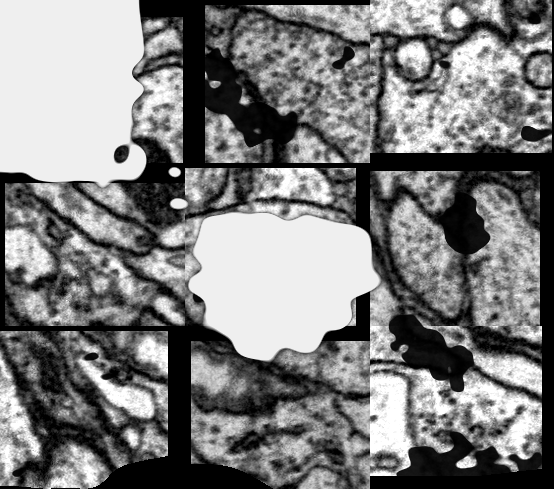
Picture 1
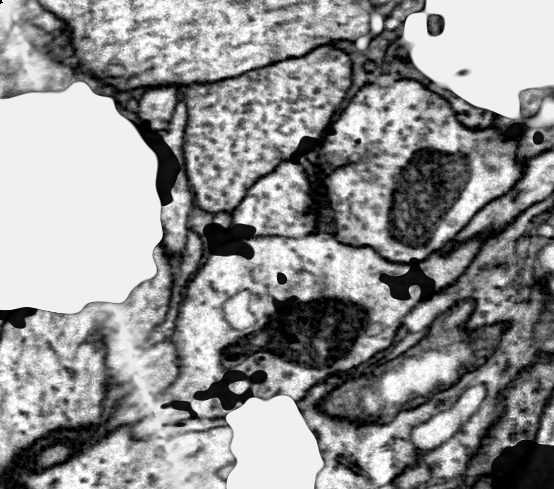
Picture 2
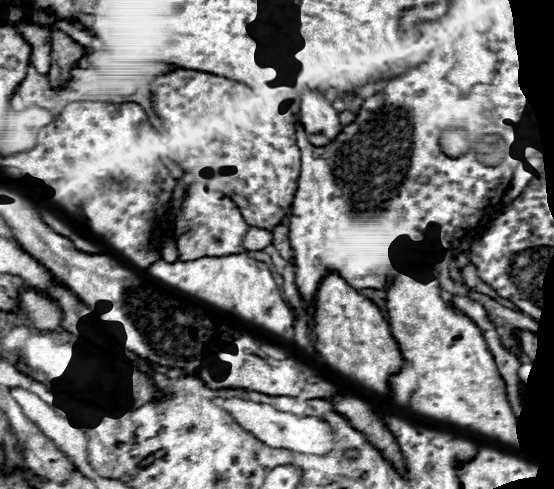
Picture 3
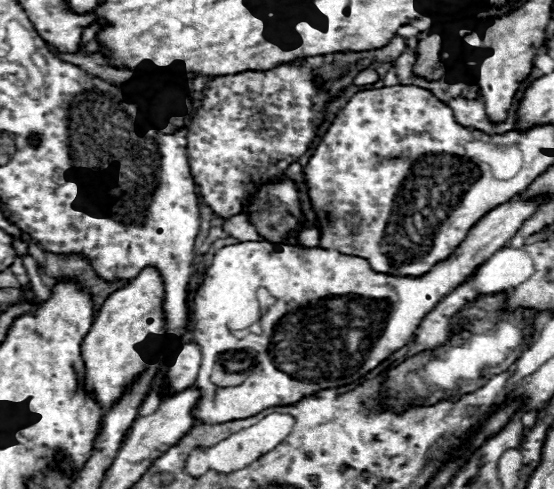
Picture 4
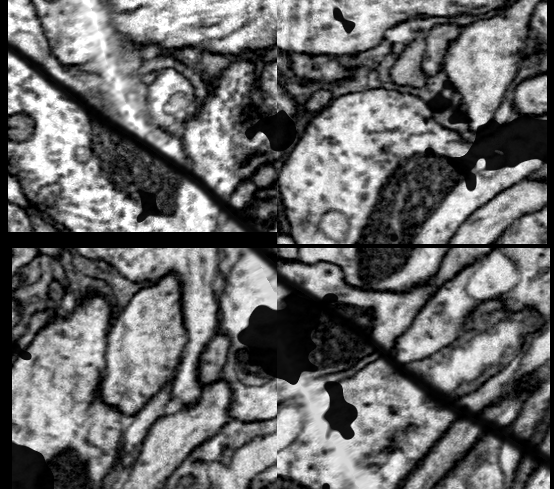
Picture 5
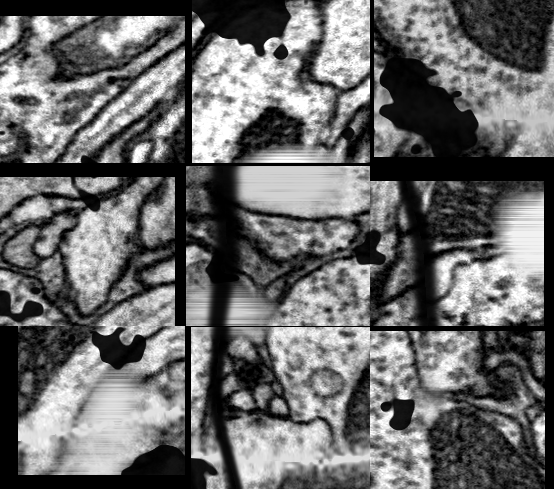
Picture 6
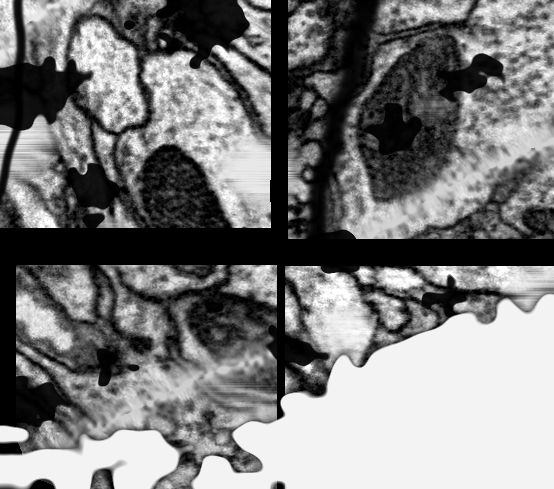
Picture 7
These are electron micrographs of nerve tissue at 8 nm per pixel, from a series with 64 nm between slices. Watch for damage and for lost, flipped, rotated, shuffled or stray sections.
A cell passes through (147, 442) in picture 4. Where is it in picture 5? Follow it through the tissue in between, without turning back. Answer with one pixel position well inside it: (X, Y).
(168, 444)

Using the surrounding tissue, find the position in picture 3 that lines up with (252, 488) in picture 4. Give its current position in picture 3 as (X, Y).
(256, 468)

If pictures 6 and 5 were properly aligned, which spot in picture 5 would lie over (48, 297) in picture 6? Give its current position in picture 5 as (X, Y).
(437, 120)

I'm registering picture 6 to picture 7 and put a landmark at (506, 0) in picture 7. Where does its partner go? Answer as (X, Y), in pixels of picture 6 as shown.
(387, 373)

